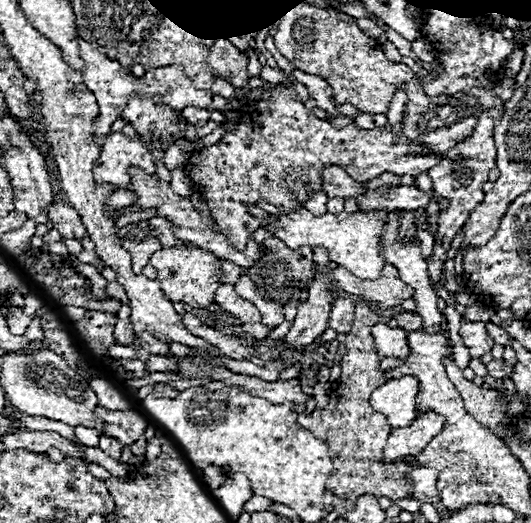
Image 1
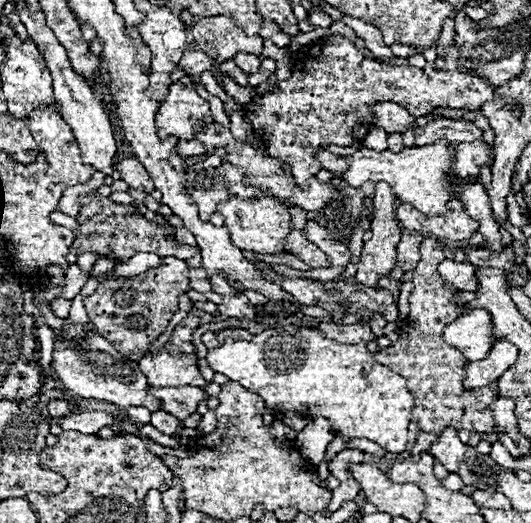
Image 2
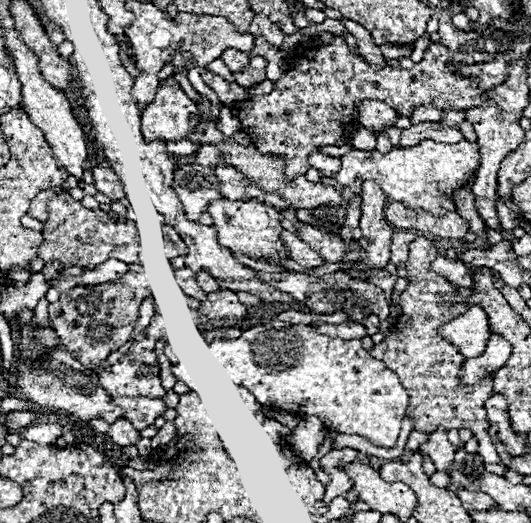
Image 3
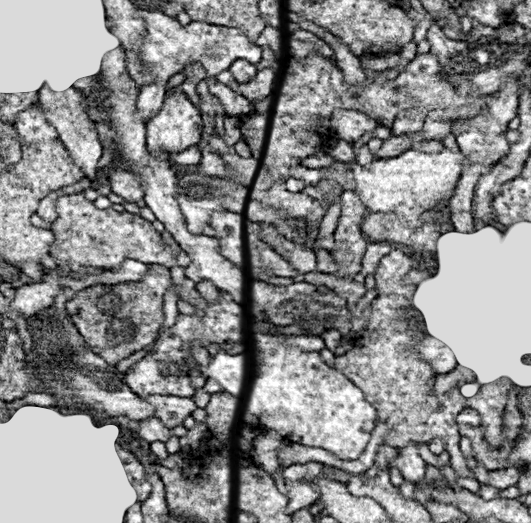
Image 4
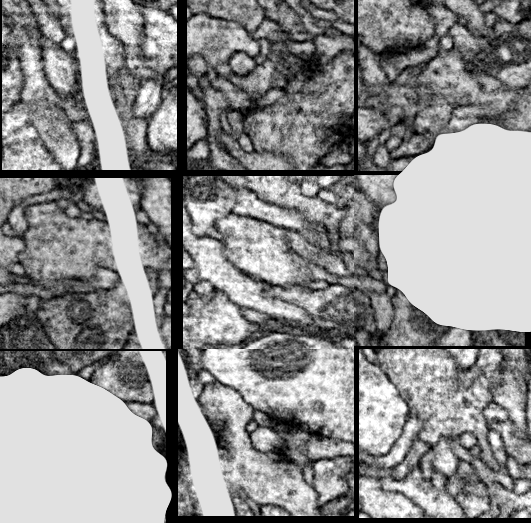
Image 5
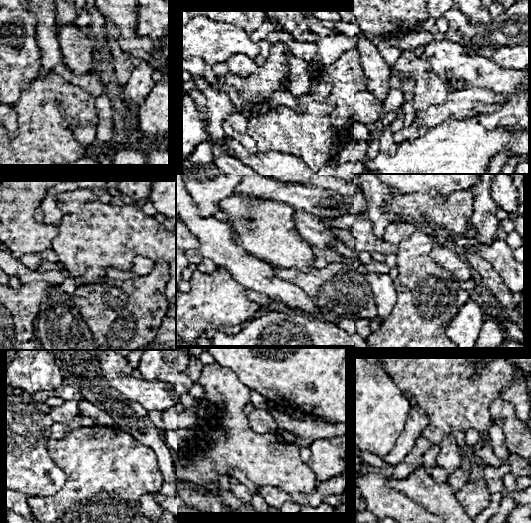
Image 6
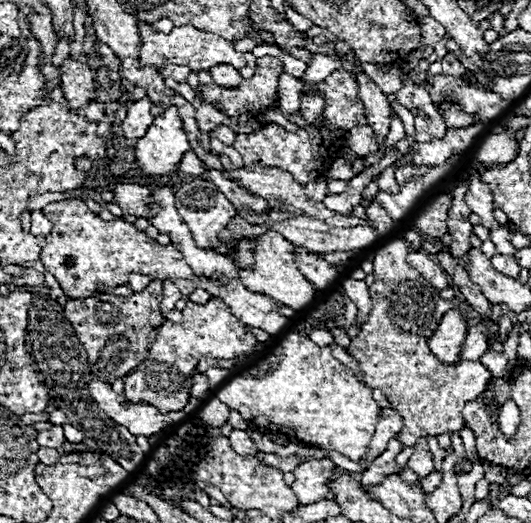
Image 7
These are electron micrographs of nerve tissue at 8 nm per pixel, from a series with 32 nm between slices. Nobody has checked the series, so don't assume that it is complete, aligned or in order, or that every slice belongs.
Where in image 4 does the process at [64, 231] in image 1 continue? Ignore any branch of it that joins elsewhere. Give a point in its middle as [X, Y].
[125, 185]

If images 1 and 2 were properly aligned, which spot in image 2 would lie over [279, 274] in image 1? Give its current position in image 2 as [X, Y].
[342, 215]

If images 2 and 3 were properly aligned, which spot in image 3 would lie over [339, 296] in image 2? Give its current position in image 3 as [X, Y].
[331, 294]

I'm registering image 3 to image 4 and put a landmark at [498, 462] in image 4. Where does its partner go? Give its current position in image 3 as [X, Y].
[526, 446]

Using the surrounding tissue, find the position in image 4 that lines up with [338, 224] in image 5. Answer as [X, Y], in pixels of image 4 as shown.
[320, 219]

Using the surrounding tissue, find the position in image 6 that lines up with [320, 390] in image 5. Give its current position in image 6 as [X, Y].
[311, 371]

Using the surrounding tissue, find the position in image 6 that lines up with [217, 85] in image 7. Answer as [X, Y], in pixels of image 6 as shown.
[231, 73]

